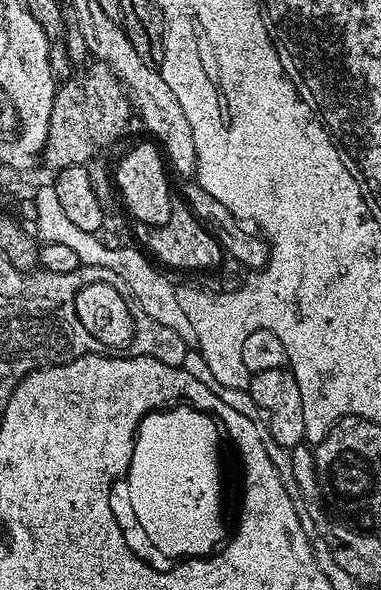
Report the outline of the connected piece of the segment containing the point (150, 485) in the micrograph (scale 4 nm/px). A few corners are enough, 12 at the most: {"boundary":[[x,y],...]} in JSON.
{"boundary":[[199,414],[143,422],[131,498],[165,557],[224,541],[215,430]]}

